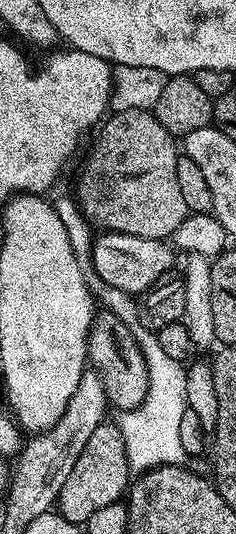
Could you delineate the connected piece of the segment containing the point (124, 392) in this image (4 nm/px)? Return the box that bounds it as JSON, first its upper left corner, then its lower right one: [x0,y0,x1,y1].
[87,309,149,412]

